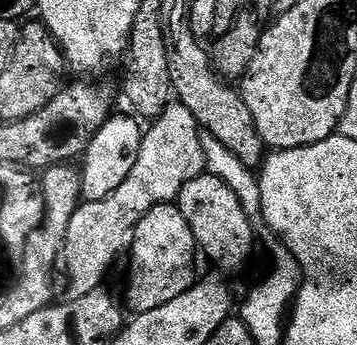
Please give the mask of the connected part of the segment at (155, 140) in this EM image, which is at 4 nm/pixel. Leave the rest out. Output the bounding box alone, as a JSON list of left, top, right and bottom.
[62,103,204,298]

